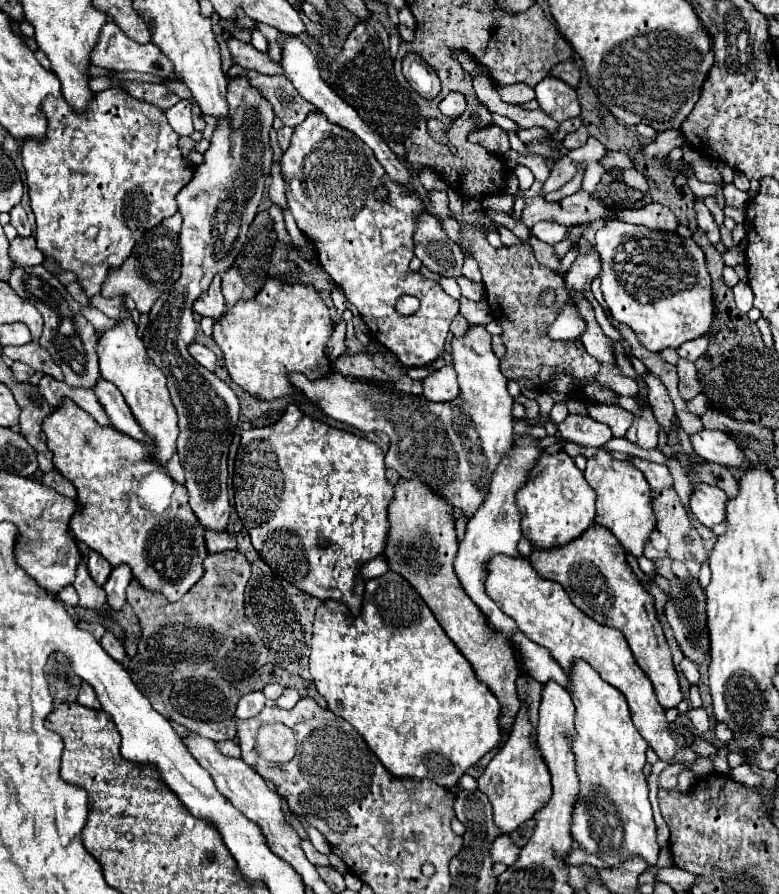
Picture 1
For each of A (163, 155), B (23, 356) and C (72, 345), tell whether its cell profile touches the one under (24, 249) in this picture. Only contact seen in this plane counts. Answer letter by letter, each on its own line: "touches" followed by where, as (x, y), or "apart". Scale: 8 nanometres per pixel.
A: touches (38, 249)
B: apart
C: touches (28, 265)

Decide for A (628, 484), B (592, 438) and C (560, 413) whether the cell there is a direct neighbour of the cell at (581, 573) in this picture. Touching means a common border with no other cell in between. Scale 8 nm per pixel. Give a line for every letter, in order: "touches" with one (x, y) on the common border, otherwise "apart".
A: touches (613, 535)
B: apart
C: apart

